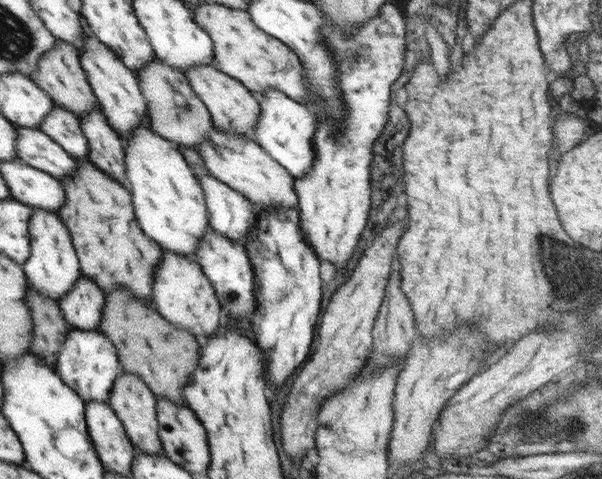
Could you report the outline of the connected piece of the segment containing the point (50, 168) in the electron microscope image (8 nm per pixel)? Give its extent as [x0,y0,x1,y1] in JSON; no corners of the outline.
[17,127,78,181]

